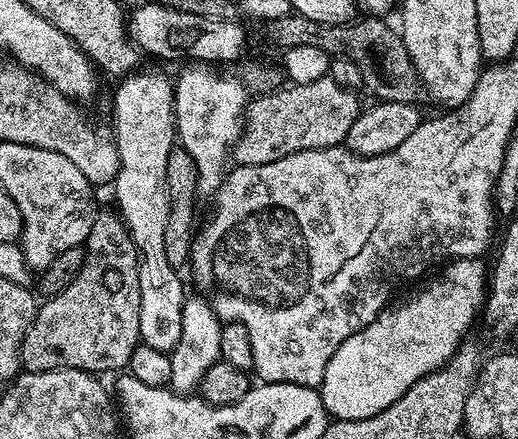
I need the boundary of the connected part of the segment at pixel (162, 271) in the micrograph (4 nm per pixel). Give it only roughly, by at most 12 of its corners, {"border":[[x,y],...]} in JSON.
{"border":[[122,76],[112,182],[137,248],[141,341],[170,354],[182,274],[167,263],[175,85]]}

